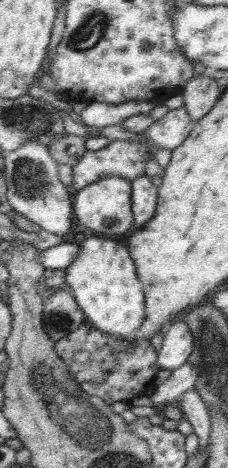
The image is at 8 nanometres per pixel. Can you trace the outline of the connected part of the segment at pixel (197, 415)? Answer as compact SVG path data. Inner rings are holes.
M195 387L184 393L177 402L183 412L183 418L194 427L194 434L198 436L198 450L207 448L211 434L211 420L208 408Z

